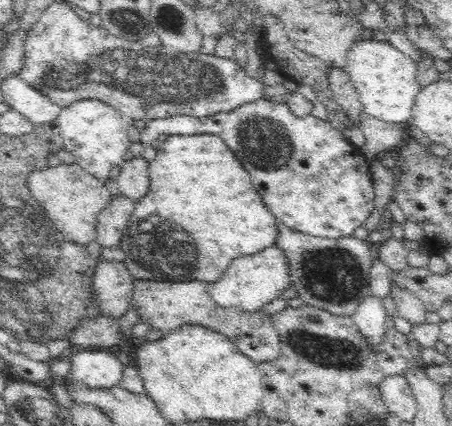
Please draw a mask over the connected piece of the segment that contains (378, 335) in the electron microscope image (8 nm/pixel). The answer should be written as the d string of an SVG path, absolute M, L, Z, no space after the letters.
M368 295L356 309L352 320L360 334L364 335L366 343L374 349L383 341L386 334L386 311L382 306L382 301L378 297Z

